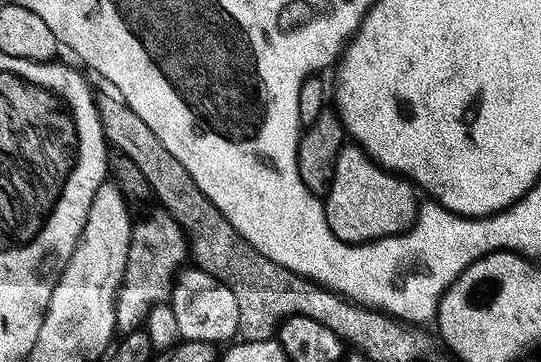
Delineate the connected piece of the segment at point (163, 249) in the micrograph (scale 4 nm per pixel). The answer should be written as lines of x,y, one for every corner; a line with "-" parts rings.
161,215
150,216
143,224
133,225
126,270
120,281
121,295
129,297
131,301
120,309
121,319
122,316
126,320
145,317
148,306
165,301
175,283
174,271
181,266
182,259
188,256
188,240
182,228
171,215

